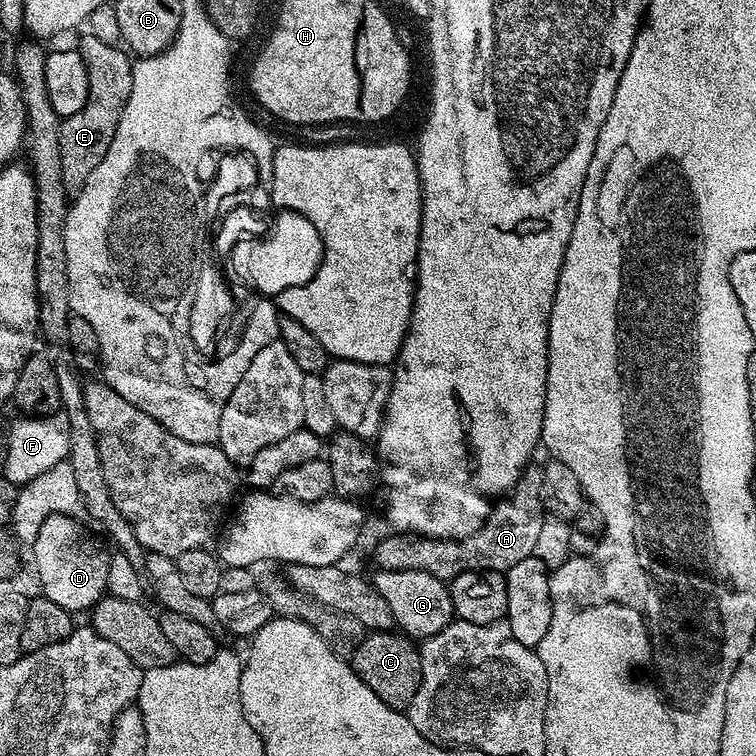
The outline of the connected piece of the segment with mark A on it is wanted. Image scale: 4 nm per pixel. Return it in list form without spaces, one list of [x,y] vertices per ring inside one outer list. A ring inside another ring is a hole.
[[[536,462],[529,463],[520,474],[520,480],[512,487],[511,492],[503,498],[497,499],[485,515],[484,525],[474,530],[469,536],[460,540],[435,540],[429,536],[413,536],[411,534],[391,534],[376,548],[377,569],[386,570],[422,570],[426,574],[434,574],[434,578],[450,582],[458,574],[470,570],[494,570],[507,574],[510,566],[518,566],[522,558],[530,558],[536,554],[534,546],[538,543],[539,532],[542,531],[542,522],[546,519],[542,494],[542,467]]]

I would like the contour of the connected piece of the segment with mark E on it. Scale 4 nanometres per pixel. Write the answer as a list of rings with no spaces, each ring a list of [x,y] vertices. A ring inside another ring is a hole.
[[[87,34],[81,36],[78,51],[82,62],[86,62],[86,78],[90,82],[90,90],[86,98],[86,106],[82,106],[78,114],[70,114],[61,119],[58,134],[62,182],[68,194],[79,192],[86,178],[90,178],[90,170],[97,168],[98,162],[106,158],[106,150],[110,150],[110,142],[114,142],[114,134],[122,118],[122,110],[130,98],[132,89],[133,57],[123,47],[107,44]]]

